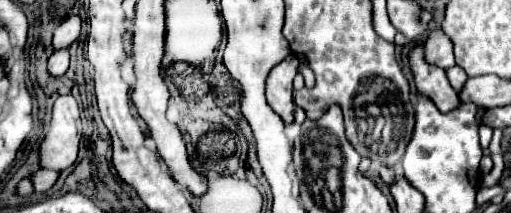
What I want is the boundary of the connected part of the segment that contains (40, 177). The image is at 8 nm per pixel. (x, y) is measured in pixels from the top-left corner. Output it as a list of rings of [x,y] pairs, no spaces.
[[[40,169],[32,175],[32,185],[34,185],[34,191],[32,193],[44,193],[48,191],[58,179],[58,173],[56,171],[48,171],[48,169]]]

